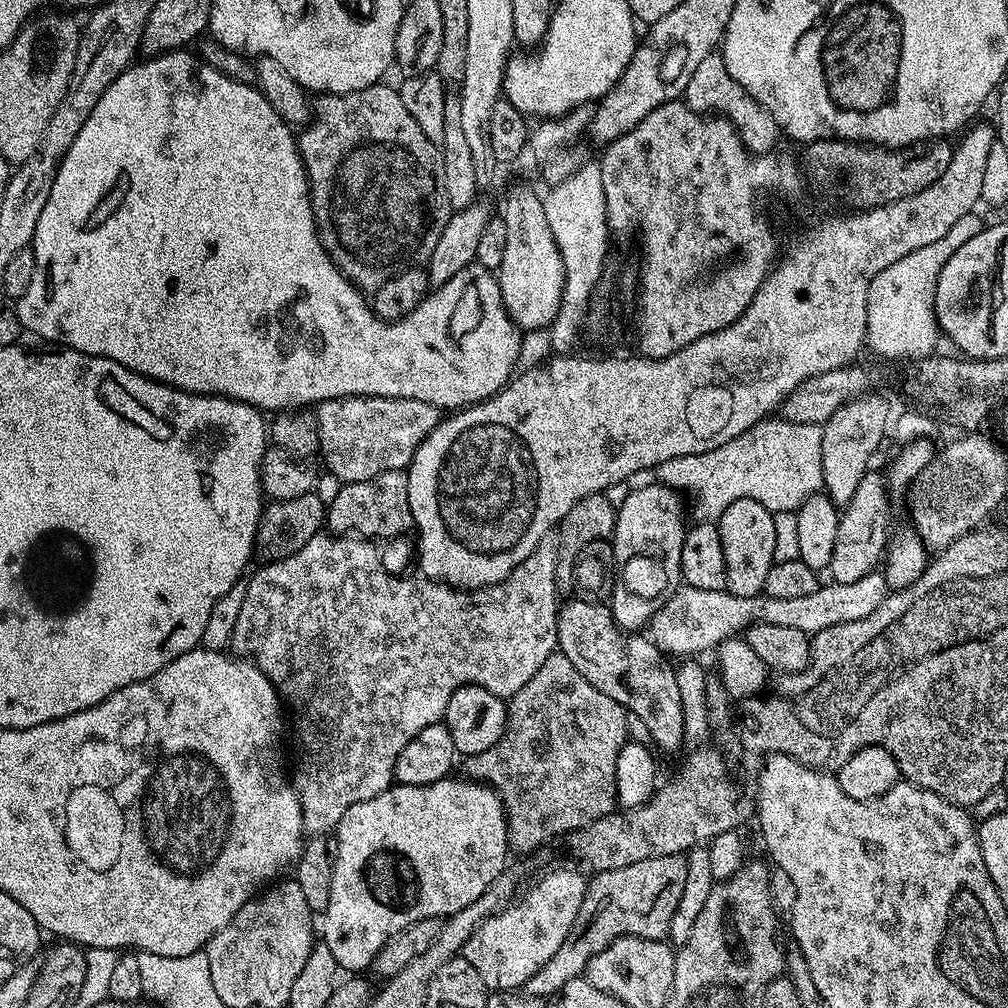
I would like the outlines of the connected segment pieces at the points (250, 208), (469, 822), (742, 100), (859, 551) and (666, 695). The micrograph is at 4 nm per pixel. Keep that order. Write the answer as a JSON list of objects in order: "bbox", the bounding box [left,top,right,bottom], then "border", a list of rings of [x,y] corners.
[{"bbox":[14,50,522,414],"border":[[[177,50],[177,51],[174,51],[174,52],[166,52],[166,53],[163,53],[163,54],[161,54],[161,55],[158,55],[158,56],[153,56],[153,57],[151,57],[151,58],[144,58],[144,59],[141,59],[141,60],[140,60],[140,61],[139,61],[139,62],[136,62],[136,63],[133,63],[133,64],[132,64],[132,65],[131,65],[131,66],[130,66],[130,67],[129,67],[129,68],[127,68],[127,69],[126,69],[126,70],[125,70],[125,71],[124,71],[124,72],[123,72],[123,74],[122,74],[122,75],[120,75],[120,76],[119,76],[119,77],[118,77],[118,78],[114,78],[114,82],[110,82],[110,86],[109,86],[109,87],[108,87],[108,89],[107,89],[107,90],[106,90],[106,94],[102,94],[102,98],[98,98],[98,106],[94,106],[94,110],[90,110],[90,118],[86,118],[86,126],[82,126],[82,130],[80,130],[80,131],[79,131],[79,132],[78,132],[78,138],[74,138],[74,146],[70,146],[70,150],[68,150],[68,151],[67,151],[67,152],[66,152],[66,154],[65,154],[65,155],[64,155],[64,157],[63,157],[63,158],[62,158],[62,162],[61,162],[61,163],[60,163],[60,169],[59,169],[59,170],[57,170],[57,171],[56,171],[56,186],[55,186],[55,189],[54,189],[54,212],[55,212],[55,208],[56,208],[56,252],[42,252],[42,250],[40,250],[40,251],[37,251],[37,252],[36,252],[36,269],[35,269],[35,270],[34,270],[34,278],[30,278],[30,286],[29,286],[29,287],[28,287],[28,289],[27,289],[27,290],[26,290],[26,294],[22,294],[22,298],[21,298],[21,299],[20,299],[20,300],[17,300],[17,301],[15,301],[15,304],[14,304],[14,311],[15,311],[15,313],[16,313],[16,316],[17,316],[17,317],[18,317],[18,319],[20,319],[20,325],[21,325],[21,326],[22,326],[22,327],[24,327],[24,329],[25,329],[25,330],[27,330],[27,331],[28,331],[28,332],[29,332],[29,333],[31,333],[31,332],[33,332],[33,334],[34,334],[34,335],[36,335],[36,336],[41,336],[41,338],[42,338],[42,339],[44,339],[44,340],[57,340],[57,342],[58,342],[58,343],[57,343],[57,345],[60,345],[60,346],[63,346],[63,347],[65,347],[65,348],[73,348],[73,349],[74,349],[74,350],[78,350],[78,351],[79,351],[79,352],[85,352],[85,353],[86,353],[86,354],[90,354],[90,355],[91,355],[91,356],[105,356],[105,357],[106,357],[106,358],[110,358],[110,359],[111,359],[111,360],[113,360],[113,361],[114,361],[114,362],[118,362],[118,363],[119,363],[119,364],[121,364],[121,365],[122,365],[122,366],[126,366],[126,367],[127,367],[127,368],[128,368],[128,369],[130,369],[130,370],[131,370],[131,372],[137,372],[137,373],[138,373],[138,374],[142,374],[142,375],[143,375],[143,376],[148,376],[148,377],[150,377],[150,379],[151,379],[151,380],[156,380],[156,381],[158,381],[158,382],[159,382],[159,384],[169,384],[169,385],[170,385],[170,386],[171,386],[171,388],[177,388],[177,389],[178,389],[178,390],[182,390],[182,391],[183,391],[183,392],[193,392],[193,393],[194,393],[194,394],[198,394],[198,395],[199,395],[199,396],[225,396],[225,397],[226,397],[226,399],[227,399],[227,400],[241,400],[241,402],[242,402],[242,403],[244,403],[244,404],[248,404],[248,405],[249,405],[249,406],[250,406],[250,407],[251,407],[251,408],[258,408],[258,409],[261,409],[261,410],[263,410],[263,411],[264,411],[264,412],[265,412],[265,413],[268,413],[268,414],[279,414],[279,413],[281,413],[281,412],[283,412],[283,411],[285,411],[285,410],[300,410],[300,409],[303,409],[303,408],[304,408],[304,407],[305,407],[305,406],[315,406],[315,405],[318,405],[318,404],[320,404],[320,403],[322,403],[322,401],[324,401],[324,400],[341,400],[341,399],[342,399],[342,398],[346,398],[346,397],[347,397],[347,396],[381,396],[381,397],[382,397],[382,398],[410,398],[410,399],[411,399],[411,400],[417,400],[417,401],[418,401],[418,402],[430,402],[430,403],[431,403],[431,404],[432,404],[432,405],[434,405],[434,407],[436,407],[436,408],[438,408],[438,409],[441,409],[441,410],[447,410],[447,408],[452,408],[452,409],[448,409],[448,410],[463,410],[463,409],[465,409],[465,408],[467,408],[467,407],[469,407],[469,406],[471,406],[471,405],[473,405],[473,404],[483,404],[483,403],[484,403],[484,401],[485,401],[485,400],[490,400],[490,399],[492,399],[492,397],[493,397],[493,396],[495,396],[495,395],[496,395],[496,393],[497,393],[497,392],[501,392],[501,391],[502,391],[502,389],[504,389],[504,388],[505,388],[505,387],[506,387],[506,385],[507,385],[507,383],[508,383],[508,381],[509,381],[509,380],[511,380],[511,379],[513,379],[513,376],[514,376],[514,373],[515,373],[515,372],[516,372],[516,371],[517,371],[517,368],[516,368],[516,363],[518,363],[518,362],[519,362],[519,360],[520,360],[520,336],[522,336],[522,332],[521,332],[521,329],[519,329],[519,328],[517,328],[517,326],[516,326],[516,324],[515,324],[515,322],[514,322],[514,321],[512,321],[512,320],[511,320],[511,318],[510,318],[510,317],[508,317],[508,311],[507,311],[507,310],[506,310],[506,306],[505,306],[505,305],[504,305],[504,303],[503,303],[503,302],[502,302],[502,294],[501,294],[501,293],[500,293],[500,281],[499,281],[499,279],[498,279],[498,276],[497,276],[497,273],[496,273],[496,272],[495,272],[495,271],[493,271],[493,269],[491,269],[491,268],[483,268],[483,267],[482,267],[482,265],[480,265],[480,264],[477,264],[477,263],[475,263],[475,262],[473,262],[473,263],[471,263],[471,264],[469,264],[469,265],[468,265],[468,267],[466,267],[466,268],[464,268],[464,269],[463,269],[463,270],[462,270],[462,271],[461,271],[461,272],[460,272],[460,275],[459,275],[459,276],[455,276],[455,278],[454,278],[454,279],[452,279],[452,280],[451,280],[451,281],[450,281],[450,282],[446,282],[446,283],[445,283],[445,284],[441,284],[441,285],[439,285],[439,288],[438,288],[438,292],[440,292],[440,304],[431,304],[431,302],[425,302],[425,303],[422,303],[422,304],[419,304],[419,306],[417,306],[417,308],[416,308],[416,309],[414,309],[414,310],[413,310],[413,311],[412,311],[412,312],[411,312],[411,313],[410,313],[410,314],[406,314],[406,315],[405,315],[405,316],[404,316],[404,317],[402,317],[402,319],[400,319],[400,320],[390,320],[390,321],[387,321],[387,320],[384,320],[384,319],[383,319],[383,318],[382,318],[382,317],[380,317],[380,316],[377,316],[377,315],[376,315],[376,313],[375,313],[375,312],[373,312],[373,311],[372,311],[372,305],[371,305],[371,303],[369,303],[369,301],[368,301],[368,300],[367,300],[367,299],[366,299],[366,296],[365,296],[365,293],[363,293],[363,292],[361,292],[361,291],[360,291],[360,289],[359,289],[359,288],[355,288],[355,286],[354,286],[354,285],[353,285],[353,284],[352,284],[352,283],[351,283],[351,282],[350,282],[350,281],[348,281],[348,279],[346,279],[346,278],[345,278],[345,277],[344,277],[344,276],[343,276],[343,275],[342,275],[342,274],[341,274],[341,273],[340,273],[340,268],[339,268],[339,267],[338,267],[338,266],[337,266],[337,265],[336,265],[336,264],[335,264],[335,262],[333,262],[333,261],[332,261],[332,258],[331,258],[331,256],[329,256],[329,254],[328,254],[328,251],[327,251],[327,250],[326,250],[326,249],[324,249],[324,243],[323,243],[323,242],[321,242],[321,240],[320,240],[320,235],[319,235],[319,234],[318,234],[318,233],[316,233],[316,219],[315,219],[315,218],[314,218],[314,214],[313,214],[313,213],[312,213],[312,203],[311,203],[311,202],[310,202],[310,194],[309,194],[309,193],[308,193],[308,175],[307,175],[307,174],[306,174],[306,170],[305,170],[305,169],[304,169],[304,163],[303,163],[303,162],[302,162],[302,158],[301,158],[301,157],[300,157],[300,149],[299,149],[299,147],[298,147],[298,136],[297,136],[297,133],[296,133],[296,132],[295,132],[295,131],[293,131],[293,129],[292,129],[292,128],[291,128],[291,127],[290,127],[290,125],[288,125],[288,123],[287,123],[287,122],[285,122],[285,120],[284,120],[284,119],[282,119],[282,117],[280,117],[280,116],[279,116],[279,115],[278,115],[278,113],[276,113],[276,111],[275,111],[275,110],[274,110],[274,106],[270,106],[270,102],[269,102],[269,101],[268,101],[268,99],[266,99],[266,97],[265,97],[265,96],[264,96],[264,95],[262,95],[262,93],[261,93],[261,92],[260,92],[260,89],[259,89],[259,87],[256,87],[256,86],[253,86],[253,85],[250,85],[250,84],[243,84],[243,83],[242,83],[242,82],[234,82],[234,81],[233,81],[233,80],[231,80],[231,79],[230,79],[230,78],[226,78],[226,74],[218,74],[218,70],[214,70],[214,66],[210,66],[210,65],[209,65],[209,64],[207,64],[207,63],[206,63],[206,62],[205,62],[205,61],[204,61],[204,59],[202,59],[202,58],[201,58],[201,57],[200,57],[200,56],[199,56],[199,55],[196,55],[196,54],[193,54],[193,56],[191,56],[191,54],[190,54],[190,53],[191,53],[191,51],[188,51],[188,50]]]},{"bbox":[322,778,510,974],"border":[[[445,778],[426,786],[406,786],[393,783],[392,787],[387,788],[382,794],[378,794],[366,802],[358,802],[354,806],[350,806],[350,810],[346,810],[346,814],[342,814],[340,823],[334,829],[336,865],[330,886],[328,909],[322,913],[322,920],[324,920],[322,942],[326,946],[330,946],[330,954],[334,954],[334,962],[338,962],[338,966],[345,973],[348,971],[348,974],[360,974],[363,973],[360,972],[363,968],[371,969],[372,960],[378,954],[378,950],[382,950],[382,946],[391,936],[398,934],[398,930],[402,930],[414,922],[422,922],[426,918],[447,918],[458,914],[458,910],[466,910],[466,906],[470,906],[478,898],[482,898],[482,894],[486,894],[490,882],[494,882],[494,878],[498,878],[498,874],[505,871],[504,859],[510,856],[510,849],[508,846],[508,823],[504,817],[504,807],[500,801],[500,795],[487,784],[467,778],[452,779]]]},{"bbox":[682,54,782,154],"border":[[[713,54],[702,58],[702,63],[695,68],[690,82],[686,82],[682,100],[690,106],[690,110],[722,116],[731,122],[742,143],[753,154],[773,151],[779,145],[776,143],[782,140],[780,127],[778,122],[774,122],[770,110],[766,110],[766,106],[762,106],[754,97],[746,94],[746,90],[738,86],[734,78],[730,78],[730,70],[726,70],[723,55]]]},{"bbox":[826,470,892,584],"border":[[[869,470],[858,482],[858,490],[854,490],[854,498],[843,505],[838,522],[838,534],[834,534],[834,550],[830,554],[826,572],[837,584],[842,582],[858,582],[858,578],[866,578],[866,574],[877,571],[886,556],[890,543],[888,527],[892,524],[892,500],[888,497],[889,485],[886,476],[876,470]]]},{"bbox":[556,598,685,752],"border":[[[573,598],[569,604],[561,603],[556,613],[556,647],[574,664],[578,673],[596,690],[620,703],[629,713],[637,715],[646,724],[650,740],[664,752],[676,751],[685,743],[682,695],[673,661],[654,641],[644,634],[629,634],[616,624],[612,609],[607,603]]]}]

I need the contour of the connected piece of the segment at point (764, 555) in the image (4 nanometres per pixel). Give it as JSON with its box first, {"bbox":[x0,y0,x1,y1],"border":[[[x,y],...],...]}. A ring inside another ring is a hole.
{"bbox":[718,498,774,598],"border":[[[738,498],[726,506],[718,521],[722,538],[722,558],[726,558],[726,590],[738,598],[754,598],[764,592],[766,578],[774,564],[774,513],[754,498]]]}

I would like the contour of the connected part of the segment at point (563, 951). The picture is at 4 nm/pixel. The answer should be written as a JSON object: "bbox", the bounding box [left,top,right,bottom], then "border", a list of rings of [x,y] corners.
{"bbox":[523,854,687,998],"border":[[[681,854],[679,856],[663,856],[662,858],[646,858],[642,862],[633,862],[630,866],[622,866],[622,870],[606,870],[605,872],[595,873],[595,875],[588,880],[588,889],[584,895],[582,906],[578,910],[578,918],[574,918],[574,926],[570,930],[566,942],[562,942],[562,946],[558,946],[558,951],[555,952],[554,958],[550,958],[550,962],[546,962],[546,966],[542,966],[542,970],[538,970],[538,974],[534,974],[534,978],[530,978],[526,981],[523,991],[530,993],[531,996],[543,996],[545,998],[555,997],[566,986],[566,982],[581,979],[586,970],[586,966],[590,962],[590,958],[594,958],[594,954],[606,950],[606,946],[610,946],[610,942],[615,940],[617,936],[641,936],[642,938],[650,938],[651,940],[664,940],[668,934],[670,918],[674,918],[674,910],[678,910],[678,900],[682,898],[682,886],[686,886],[687,865],[687,855]]]}

